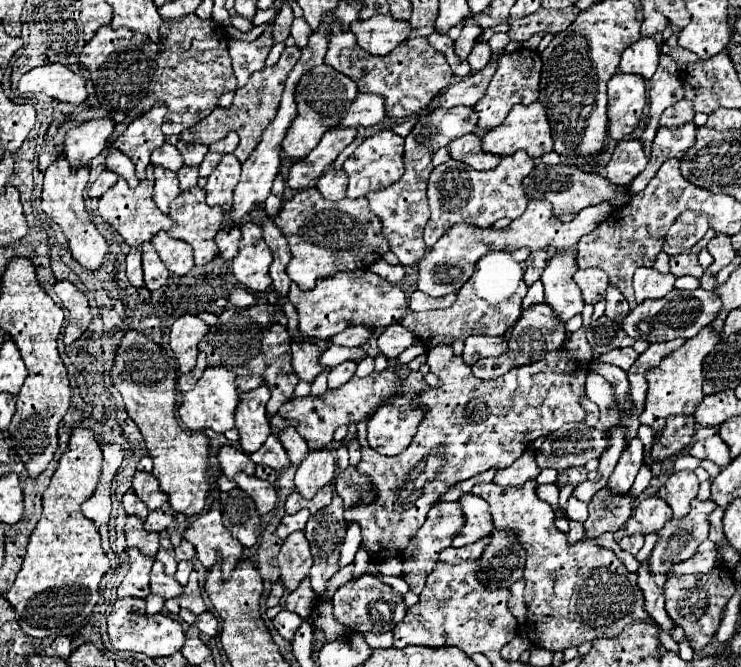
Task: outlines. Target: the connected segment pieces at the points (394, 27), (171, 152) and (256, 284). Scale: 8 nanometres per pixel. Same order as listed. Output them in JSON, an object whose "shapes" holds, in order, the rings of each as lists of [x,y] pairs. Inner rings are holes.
{"shapes":[[[[376,14],[368,20],[356,20],[350,30],[356,34],[358,44],[374,56],[390,54],[410,34],[410,24],[392,18],[390,14]]],[[[164,142],[162,146],[158,146],[158,150],[154,150],[152,164],[162,166],[162,168],[172,170],[172,172],[178,172],[184,166],[184,158],[182,158],[182,154],[178,152],[178,148],[174,144]]],[[[244,224],[242,240],[238,246],[238,256],[232,260],[232,272],[240,284],[244,284],[252,292],[262,292],[272,284],[268,274],[268,266],[272,262],[272,254],[266,248],[262,238],[262,228],[258,224]]]]}

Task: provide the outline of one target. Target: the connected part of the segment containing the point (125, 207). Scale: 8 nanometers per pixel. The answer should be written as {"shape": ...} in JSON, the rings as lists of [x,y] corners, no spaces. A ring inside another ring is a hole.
{"shape":[[[148,166],[146,174],[150,174],[150,176],[144,178],[144,180],[140,180],[140,184],[138,184],[134,190],[128,188],[128,184],[126,184],[124,178],[120,178],[120,180],[100,198],[100,206],[98,206],[100,216],[102,216],[106,222],[110,222],[110,224],[118,230],[118,234],[126,240],[128,246],[140,246],[140,244],[144,244],[144,242],[150,242],[156,232],[160,232],[160,230],[170,230],[170,228],[174,226],[174,222],[172,222],[166,214],[162,214],[162,210],[158,210],[158,206],[156,206],[154,200],[152,200],[152,190],[154,190],[152,172],[154,172],[154,168]]]}

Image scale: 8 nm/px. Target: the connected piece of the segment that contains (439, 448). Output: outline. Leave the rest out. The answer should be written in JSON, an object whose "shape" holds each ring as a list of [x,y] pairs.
{"shape":[[[584,306],[581,313],[582,327],[566,336],[564,348],[566,350],[554,350],[544,356],[544,360],[536,364],[528,364],[522,368],[514,368],[506,372],[506,376],[498,376],[496,380],[480,380],[472,374],[470,366],[454,354],[452,346],[434,346],[434,350],[428,350],[426,364],[430,366],[430,372],[436,374],[442,384],[438,388],[430,388],[420,398],[428,406],[428,412],[418,426],[418,432],[412,440],[412,444],[398,456],[380,456],[376,454],[368,442],[362,444],[362,460],[358,462],[356,470],[360,474],[370,476],[370,484],[376,490],[376,498],[368,504],[358,504],[344,510],[346,522],[356,522],[362,530],[362,548],[368,550],[370,560],[374,562],[374,552],[396,552],[402,554],[402,550],[408,546],[410,538],[418,532],[422,522],[426,520],[428,510],[440,500],[446,490],[462,480],[468,480],[484,470],[490,468],[506,468],[510,462],[514,462],[532,440],[538,436],[548,436],[554,430],[558,430],[566,422],[582,422],[584,420],[584,408],[580,406],[580,398],[584,394],[584,384],[588,376],[588,364],[593,359],[593,352],[586,338],[587,328],[592,322],[592,306]]]}

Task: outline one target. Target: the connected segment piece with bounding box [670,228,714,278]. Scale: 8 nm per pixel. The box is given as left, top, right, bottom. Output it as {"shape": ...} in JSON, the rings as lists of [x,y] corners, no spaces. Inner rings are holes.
{"shape":[[[710,228],[706,232],[706,236],[690,250],[684,250],[684,252],[680,252],[676,256],[670,256],[670,272],[674,276],[694,276],[694,278],[700,278],[704,274],[704,268],[698,264],[698,253],[707,246],[712,236],[714,236],[714,230]]]}

